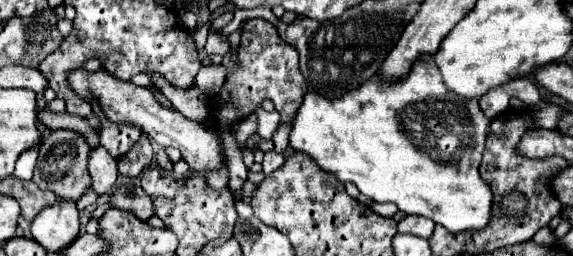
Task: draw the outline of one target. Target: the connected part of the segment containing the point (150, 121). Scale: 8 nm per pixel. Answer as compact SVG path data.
M80 68L76 72L70 72L68 80L70 80L70 84L78 96L88 98L88 94L92 92L100 100L102 110L106 112L106 116L112 122L132 122L132 124L140 126L142 132L148 138L152 138L152 142L160 144L162 148L168 148L168 146L178 148L182 152L182 158L188 162L190 170L212 172L212 170L220 170L224 166L224 150L222 150L218 134L208 130L206 126L194 122L194 120L184 118L174 108L164 108L162 104L158 104L158 100L154 98L154 94L148 88L136 86L132 82L116 80L106 70L88 72L88 70Z

